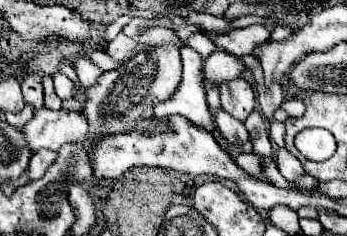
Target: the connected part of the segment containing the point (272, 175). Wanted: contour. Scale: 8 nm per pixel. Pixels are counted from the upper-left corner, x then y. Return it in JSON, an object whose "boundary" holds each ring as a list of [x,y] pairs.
{"boundary":[[[260,157],[262,161],[264,161],[264,175],[266,175],[266,179],[272,183],[272,185],[278,185],[278,189],[288,189],[288,191],[298,191],[298,187],[294,185],[294,183],[290,183],[290,181],[286,181],[282,175],[280,175],[280,171],[278,171],[278,167],[276,167],[276,163],[274,163],[274,159],[272,157]]]}

